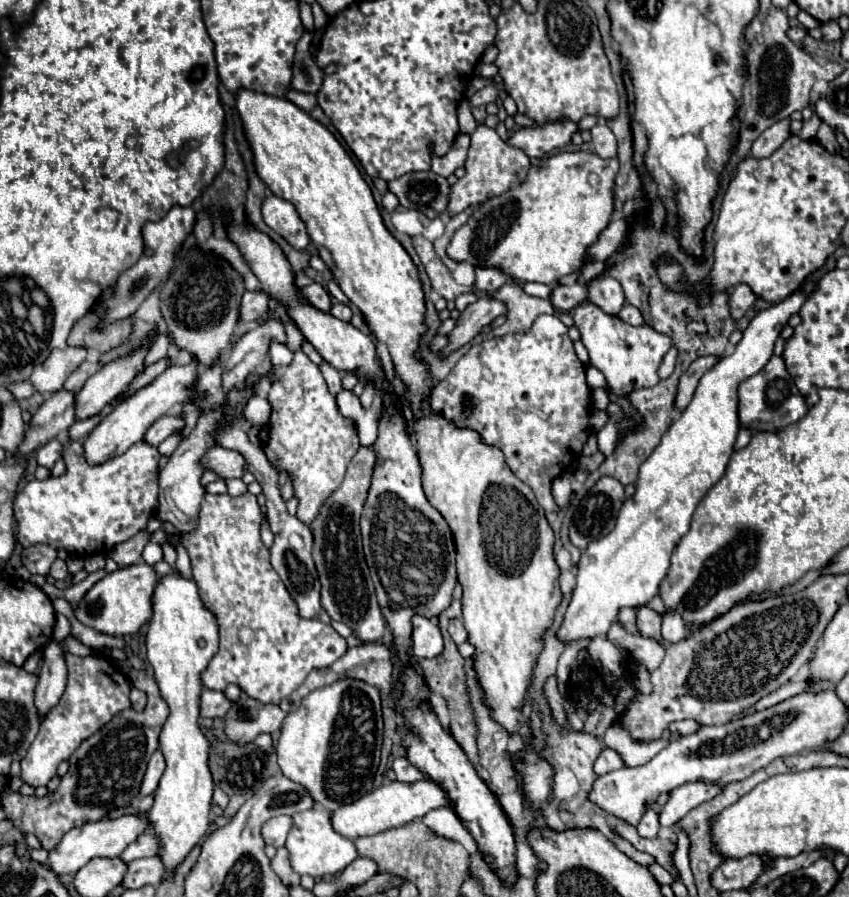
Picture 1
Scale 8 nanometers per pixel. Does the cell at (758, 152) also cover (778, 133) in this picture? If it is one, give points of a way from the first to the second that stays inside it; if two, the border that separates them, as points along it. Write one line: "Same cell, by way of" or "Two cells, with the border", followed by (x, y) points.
Same cell, by way of (761, 152)

